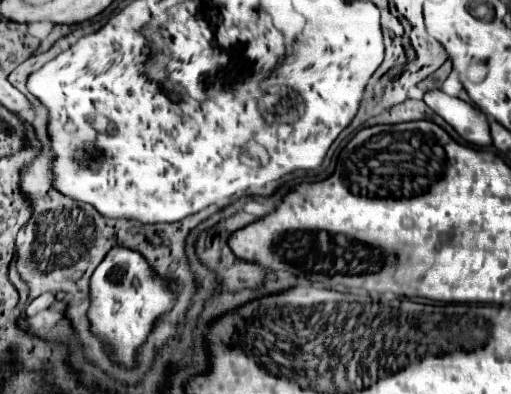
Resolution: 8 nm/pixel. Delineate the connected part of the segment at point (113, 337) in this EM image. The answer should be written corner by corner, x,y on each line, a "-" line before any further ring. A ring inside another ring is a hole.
116,246
106,254
106,258
92,274
90,300
92,306
88,310
88,316
92,322
92,330
96,334
104,332
104,338
114,344
118,356
132,360
134,350
140,346
140,338
146,338
158,314
170,308
172,292
150,270
146,258
140,252
128,250
124,246
-
130,320
134,328
130,326

